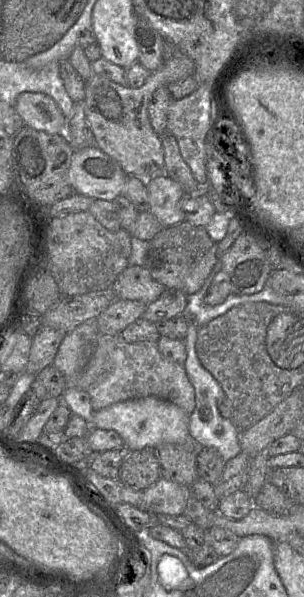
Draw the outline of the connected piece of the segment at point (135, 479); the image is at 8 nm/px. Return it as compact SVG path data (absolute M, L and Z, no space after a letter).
M154 448L129 451L119 474L123 484L141 491L153 486L161 477L161 463Z

